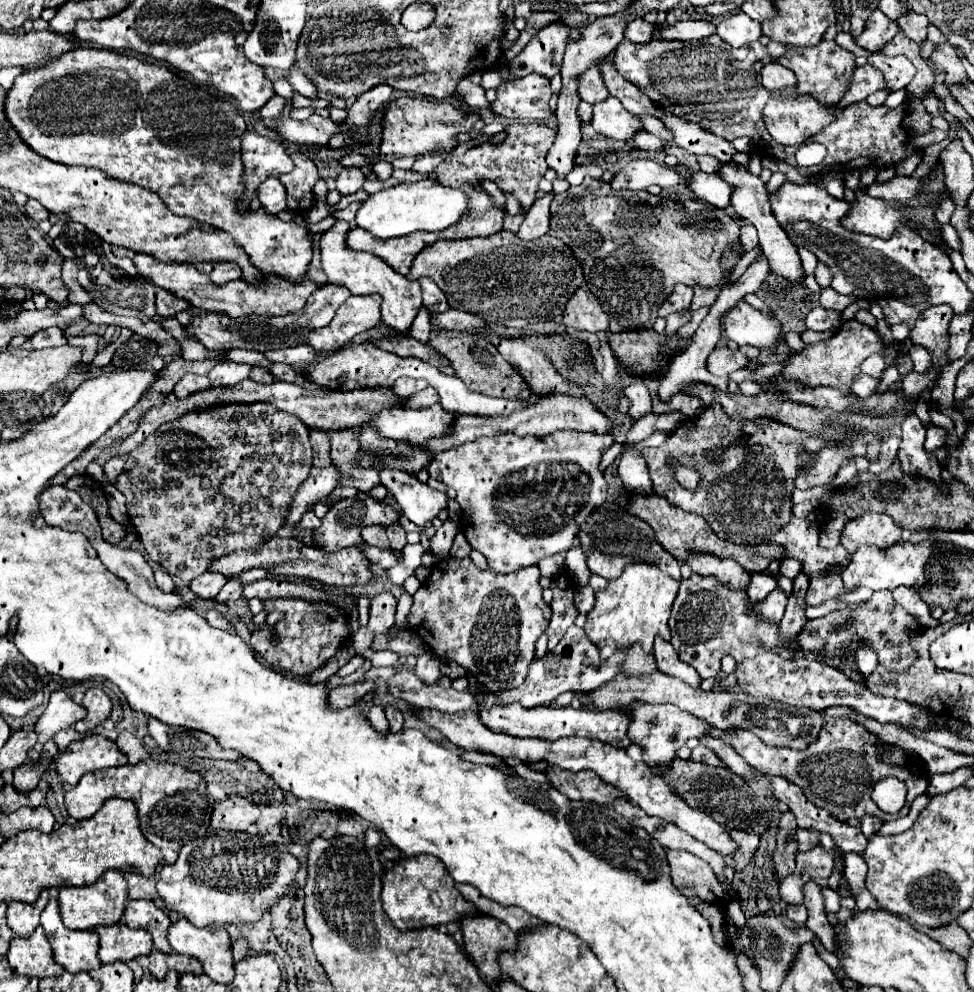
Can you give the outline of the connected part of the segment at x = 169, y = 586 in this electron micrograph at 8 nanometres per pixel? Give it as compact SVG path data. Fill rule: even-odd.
M156 570L154 574L156 574L156 584L158 584L160 590L164 590L164 592L172 592L174 590L174 580L172 580L172 576L168 572Z

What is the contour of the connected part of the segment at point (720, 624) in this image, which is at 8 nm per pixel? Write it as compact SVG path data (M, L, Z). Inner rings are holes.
M692 574L688 580L680 582L680 592L674 600L672 616L670 616L668 624L670 624L670 632L672 632L672 640L670 640L672 646L678 650L680 658L686 664L692 664L692 668L696 668L700 678L714 678L720 672L720 660L726 654L730 654L736 662L742 662L746 658L754 658L760 652L760 642L752 636L752 630L756 628L756 616L752 616L748 612L744 592L734 592L734 590L726 588L724 584L714 580L714 576L704 578L704 576Z

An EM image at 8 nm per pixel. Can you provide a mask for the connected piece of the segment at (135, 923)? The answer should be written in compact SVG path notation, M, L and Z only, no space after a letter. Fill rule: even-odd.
M130 900L124 910L124 924L128 928L144 928L152 934L154 946L160 952L172 952L166 936L168 936L168 926L170 918L164 910L154 906L148 900Z

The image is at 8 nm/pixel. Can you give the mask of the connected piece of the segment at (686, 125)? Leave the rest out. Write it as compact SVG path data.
M660 108L660 112L664 112L662 122L674 132L674 142L680 148L684 148L692 154L714 156L720 162L732 162L732 158L736 156L736 148L730 142L726 142L724 138L710 134L708 130L704 130L698 124L680 120L678 116L672 116L670 112L666 112L662 108Z

